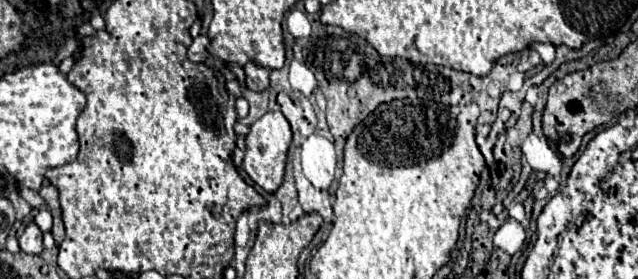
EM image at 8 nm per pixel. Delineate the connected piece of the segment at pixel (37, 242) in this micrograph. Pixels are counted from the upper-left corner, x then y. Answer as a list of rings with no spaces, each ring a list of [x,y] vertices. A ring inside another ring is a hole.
[[[30,223],[26,229],[24,229],[24,233],[18,237],[18,243],[20,243],[20,249],[24,251],[24,253],[32,253],[32,255],[38,255],[44,247],[42,247],[42,231],[34,225],[34,223]]]

